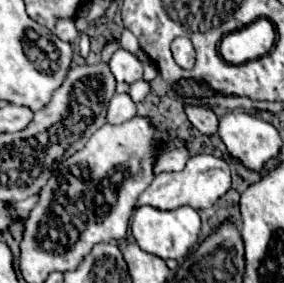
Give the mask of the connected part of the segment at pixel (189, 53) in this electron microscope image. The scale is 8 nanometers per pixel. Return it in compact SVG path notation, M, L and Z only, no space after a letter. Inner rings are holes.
M176 37L172 41L172 55L174 55L174 61L182 69L194 67L194 47L192 47L192 41L188 37Z

